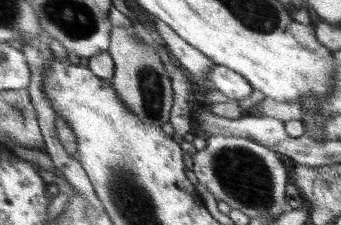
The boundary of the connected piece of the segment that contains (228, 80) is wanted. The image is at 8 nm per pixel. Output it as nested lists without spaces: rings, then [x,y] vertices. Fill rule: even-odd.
[[[214,65],[207,76],[212,87],[223,93],[228,99],[242,100],[250,96],[254,88],[244,76],[228,69],[224,65]]]

